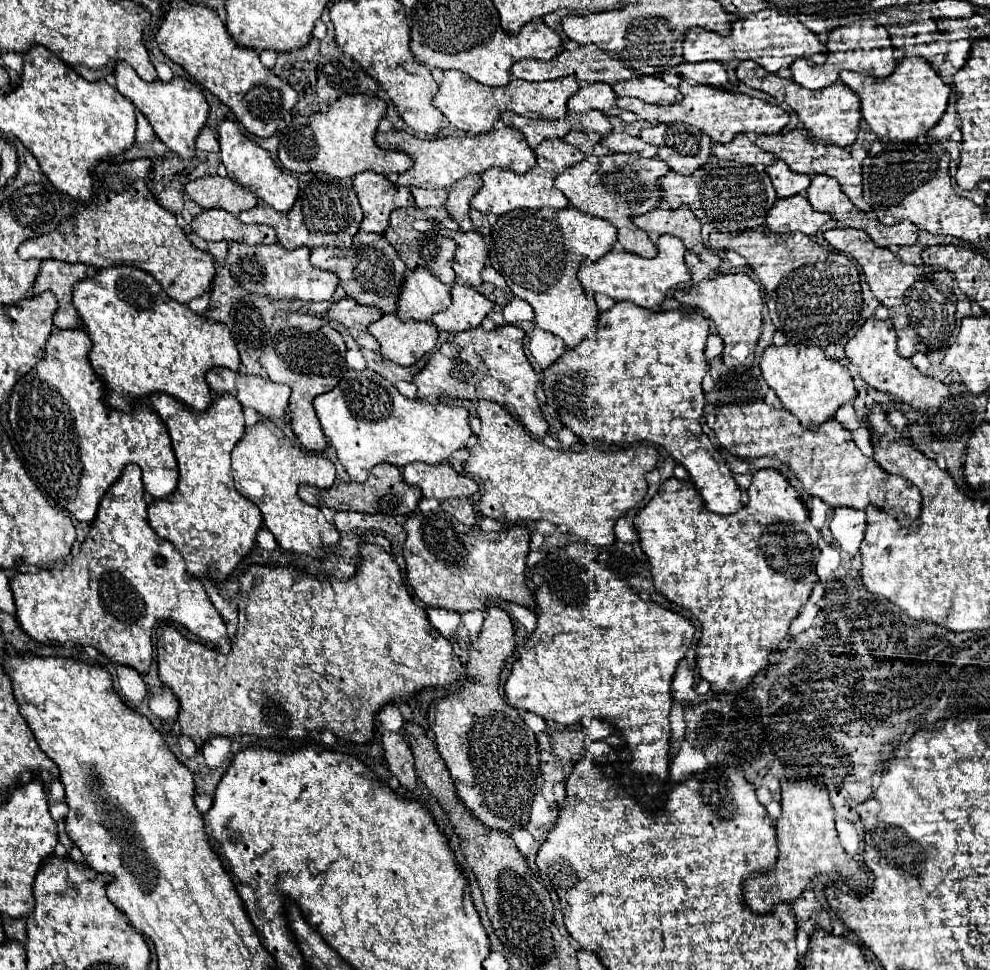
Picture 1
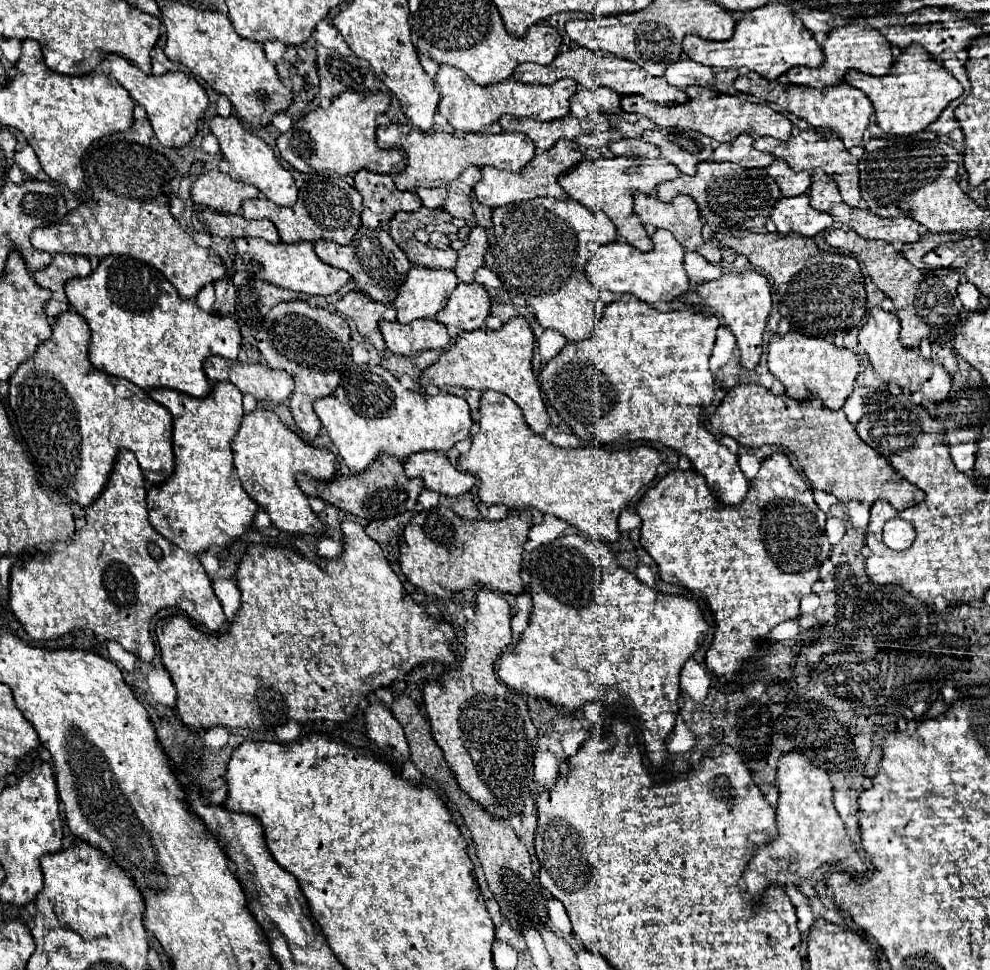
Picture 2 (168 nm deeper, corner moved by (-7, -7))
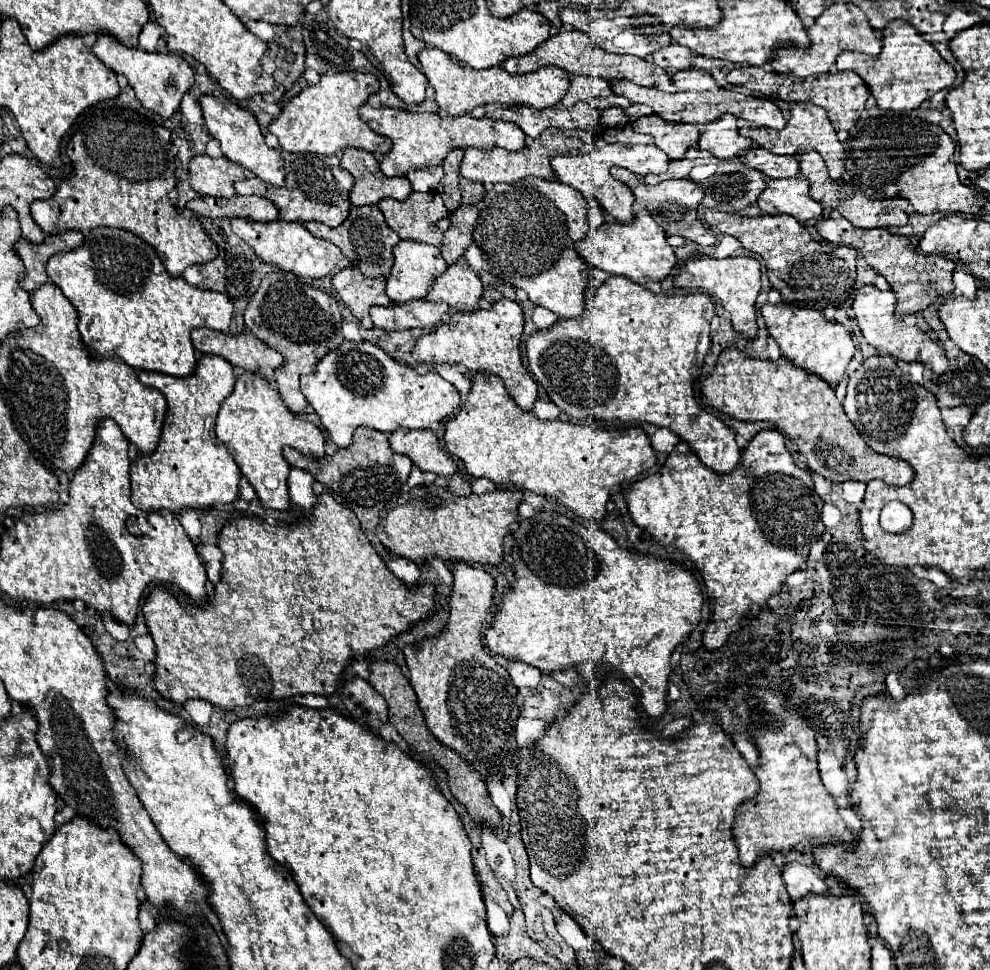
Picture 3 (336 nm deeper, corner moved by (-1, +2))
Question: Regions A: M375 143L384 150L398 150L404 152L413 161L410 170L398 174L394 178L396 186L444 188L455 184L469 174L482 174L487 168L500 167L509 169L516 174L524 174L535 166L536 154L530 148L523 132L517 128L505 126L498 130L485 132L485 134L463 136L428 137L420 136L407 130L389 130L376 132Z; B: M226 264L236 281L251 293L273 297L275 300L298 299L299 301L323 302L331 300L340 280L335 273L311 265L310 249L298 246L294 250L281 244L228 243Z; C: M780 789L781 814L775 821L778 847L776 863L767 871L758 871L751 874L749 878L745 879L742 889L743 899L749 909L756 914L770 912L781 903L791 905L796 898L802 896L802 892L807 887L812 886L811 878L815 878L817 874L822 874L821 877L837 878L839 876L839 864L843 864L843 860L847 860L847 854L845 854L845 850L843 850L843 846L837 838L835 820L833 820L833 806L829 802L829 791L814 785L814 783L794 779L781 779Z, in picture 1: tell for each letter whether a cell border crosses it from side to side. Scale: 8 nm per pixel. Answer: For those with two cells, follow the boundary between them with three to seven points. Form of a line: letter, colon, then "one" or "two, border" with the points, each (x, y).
A: one
B: one
C: one

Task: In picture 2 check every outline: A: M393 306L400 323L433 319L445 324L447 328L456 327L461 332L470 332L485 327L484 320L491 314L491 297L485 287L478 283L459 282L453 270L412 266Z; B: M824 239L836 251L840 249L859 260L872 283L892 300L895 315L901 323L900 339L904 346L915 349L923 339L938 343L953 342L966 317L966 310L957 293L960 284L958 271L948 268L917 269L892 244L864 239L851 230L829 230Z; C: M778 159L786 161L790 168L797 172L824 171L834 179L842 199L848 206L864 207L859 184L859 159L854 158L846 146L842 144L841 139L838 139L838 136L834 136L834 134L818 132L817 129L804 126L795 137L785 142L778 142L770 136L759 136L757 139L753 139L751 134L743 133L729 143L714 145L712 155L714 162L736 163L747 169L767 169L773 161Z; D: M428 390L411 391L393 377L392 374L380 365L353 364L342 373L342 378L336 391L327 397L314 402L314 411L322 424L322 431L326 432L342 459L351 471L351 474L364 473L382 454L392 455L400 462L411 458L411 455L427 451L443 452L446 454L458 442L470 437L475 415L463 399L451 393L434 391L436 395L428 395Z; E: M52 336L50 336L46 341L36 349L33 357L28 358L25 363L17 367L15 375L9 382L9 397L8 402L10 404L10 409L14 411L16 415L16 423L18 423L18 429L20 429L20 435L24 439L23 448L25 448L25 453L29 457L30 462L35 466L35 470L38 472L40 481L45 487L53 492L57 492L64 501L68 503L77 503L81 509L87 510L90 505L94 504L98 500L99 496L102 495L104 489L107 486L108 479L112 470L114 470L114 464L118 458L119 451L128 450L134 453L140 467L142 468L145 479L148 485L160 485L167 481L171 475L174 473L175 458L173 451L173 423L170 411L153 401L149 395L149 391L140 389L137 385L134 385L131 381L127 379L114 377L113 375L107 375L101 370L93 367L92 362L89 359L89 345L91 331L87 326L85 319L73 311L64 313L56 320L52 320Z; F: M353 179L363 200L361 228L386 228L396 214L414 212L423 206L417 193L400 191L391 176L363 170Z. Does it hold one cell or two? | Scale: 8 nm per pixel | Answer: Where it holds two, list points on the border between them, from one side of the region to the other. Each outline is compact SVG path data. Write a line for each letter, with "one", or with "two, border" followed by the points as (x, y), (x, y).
A: two, border (458, 281), (449, 294), (445, 305), (435, 315), (435, 319)
B: one
C: two, border (755, 139), (752, 143), (753, 146), (756, 149), (769, 152), (775, 159)
D: one
E: one
F: one

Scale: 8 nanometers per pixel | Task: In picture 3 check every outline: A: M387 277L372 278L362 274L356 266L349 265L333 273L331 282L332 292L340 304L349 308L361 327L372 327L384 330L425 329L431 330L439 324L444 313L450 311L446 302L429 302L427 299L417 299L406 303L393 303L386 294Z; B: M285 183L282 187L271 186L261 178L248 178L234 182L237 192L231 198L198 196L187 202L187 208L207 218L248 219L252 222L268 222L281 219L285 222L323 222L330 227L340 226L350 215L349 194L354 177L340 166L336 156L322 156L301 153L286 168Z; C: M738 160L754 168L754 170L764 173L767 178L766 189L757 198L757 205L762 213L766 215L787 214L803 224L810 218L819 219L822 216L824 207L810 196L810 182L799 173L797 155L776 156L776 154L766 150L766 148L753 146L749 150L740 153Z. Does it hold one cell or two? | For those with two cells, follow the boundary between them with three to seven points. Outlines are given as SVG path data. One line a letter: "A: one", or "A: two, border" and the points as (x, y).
A: two, border (393, 303), (386, 306), (374, 305), (369, 310), (369, 317), (374, 326)
B: two, border (237, 193), (242, 195), (258, 194), (267, 197), (277, 208), (279, 216)
C: two, border (799, 175), (783, 177), (767, 179)

